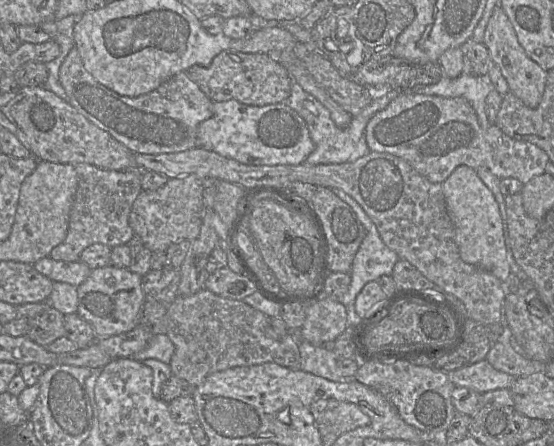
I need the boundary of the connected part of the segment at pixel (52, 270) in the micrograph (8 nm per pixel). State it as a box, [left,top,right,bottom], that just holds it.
[34,256,92,286]

